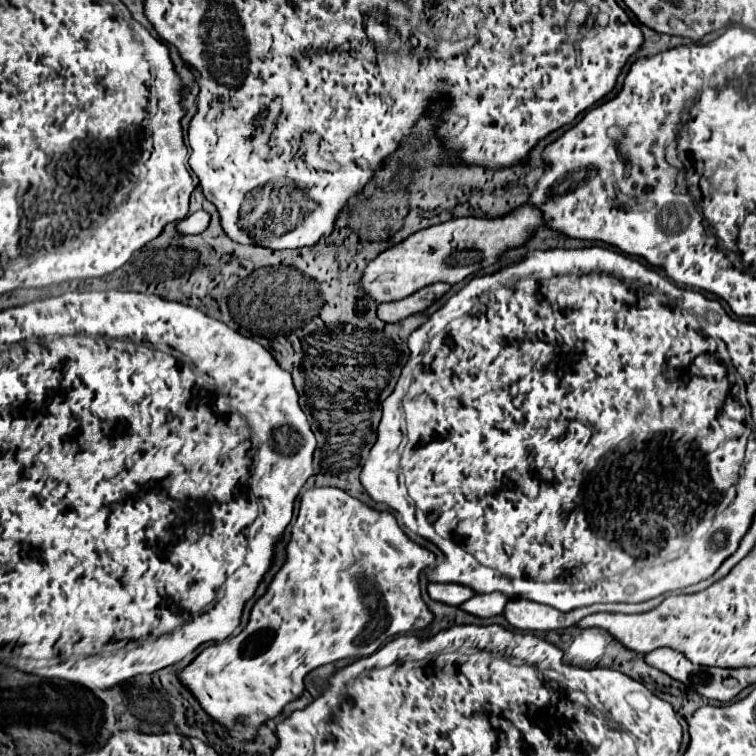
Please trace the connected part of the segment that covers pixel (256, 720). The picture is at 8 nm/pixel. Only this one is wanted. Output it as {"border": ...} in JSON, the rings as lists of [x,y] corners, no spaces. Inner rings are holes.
{"border":[[[310,488],[302,494],[302,502],[300,502],[300,512],[298,518],[294,522],[294,532],[290,542],[286,544],[286,562],[284,566],[276,572],[276,576],[272,578],[268,592],[264,596],[260,596],[250,612],[250,620],[246,624],[246,628],[238,634],[238,636],[230,636],[224,642],[216,642],[210,644],[208,648],[204,648],[188,666],[184,666],[178,672],[178,680],[194,694],[194,698],[200,702],[200,706],[204,708],[204,712],[222,728],[228,730],[228,734],[236,740],[254,740],[258,736],[260,726],[266,720],[274,720],[276,716],[280,716],[284,712],[284,706],[290,704],[292,700],[300,698],[304,692],[304,678],[310,670],[326,664],[326,662],[336,662],[336,660],[344,660],[344,658],[364,658],[374,654],[380,646],[384,646],[384,642],[388,642],[388,638],[394,638],[398,634],[410,634],[410,632],[418,632],[424,630],[432,624],[434,614],[430,612],[430,608],[424,604],[422,596],[420,596],[420,574],[424,568],[428,568],[430,564],[436,562],[436,554],[430,552],[428,548],[416,544],[412,538],[408,538],[404,534],[404,530],[398,526],[396,516],[392,512],[380,512],[370,508],[368,504],[360,502],[358,498],[350,496],[346,490],[342,488]]]}

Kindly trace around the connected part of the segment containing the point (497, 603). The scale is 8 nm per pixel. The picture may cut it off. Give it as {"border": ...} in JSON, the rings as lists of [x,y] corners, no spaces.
{"border":[[[492,592],[492,594],[478,594],[470,600],[466,600],[460,608],[474,614],[474,616],[480,616],[480,618],[490,618],[490,616],[498,616],[504,612],[504,606],[508,604],[508,596],[506,594],[500,594],[500,592]]]}

